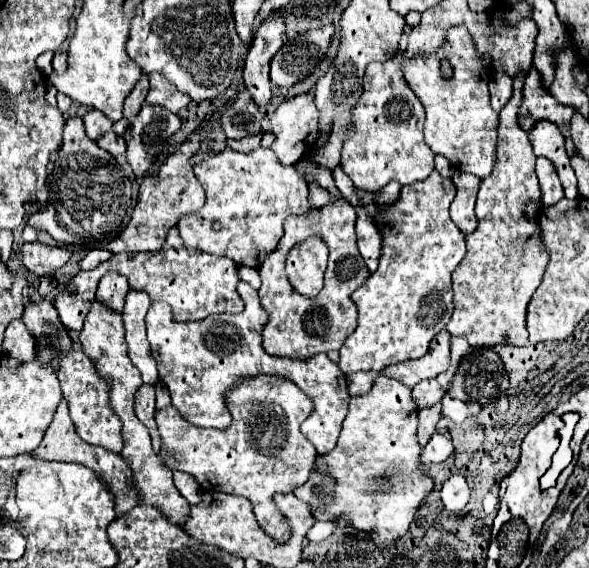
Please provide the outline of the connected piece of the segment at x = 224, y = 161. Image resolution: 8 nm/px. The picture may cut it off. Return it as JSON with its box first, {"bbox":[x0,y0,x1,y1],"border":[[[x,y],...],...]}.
{"bbox":[179,147,311,267],"border":[[[231,147],[223,149],[215,157],[209,157],[193,167],[195,177],[203,185],[207,193],[205,207],[199,213],[183,215],[179,219],[179,233],[187,247],[193,247],[197,251],[205,251],[211,255],[223,255],[233,259],[237,265],[249,265],[259,267],[263,259],[277,247],[279,239],[283,237],[283,221],[287,215],[301,215],[311,209],[307,201],[307,183],[299,177],[293,165],[279,163],[277,155],[273,155],[273,149],[255,149],[249,155],[243,155]]]}

